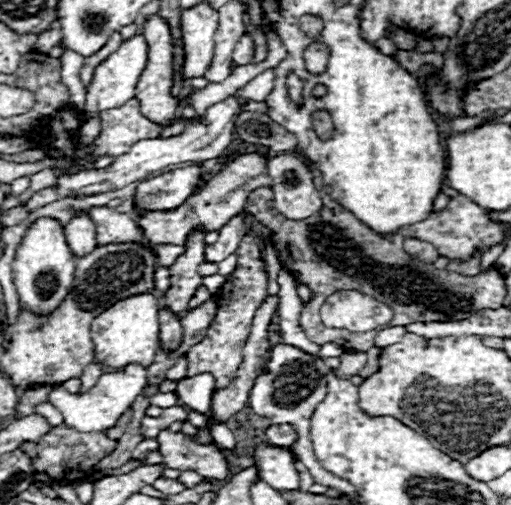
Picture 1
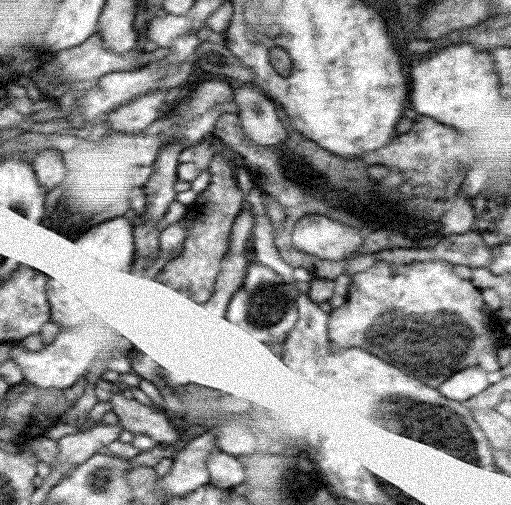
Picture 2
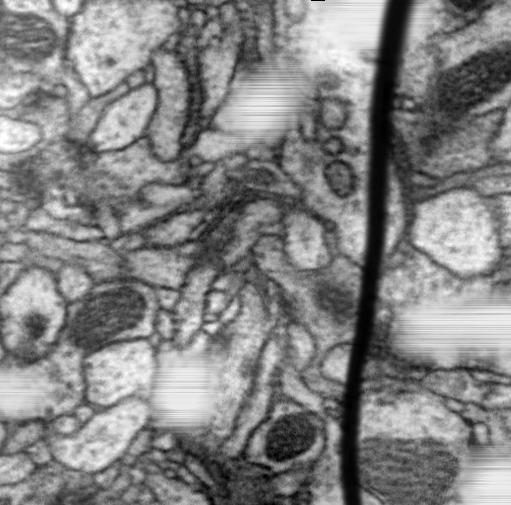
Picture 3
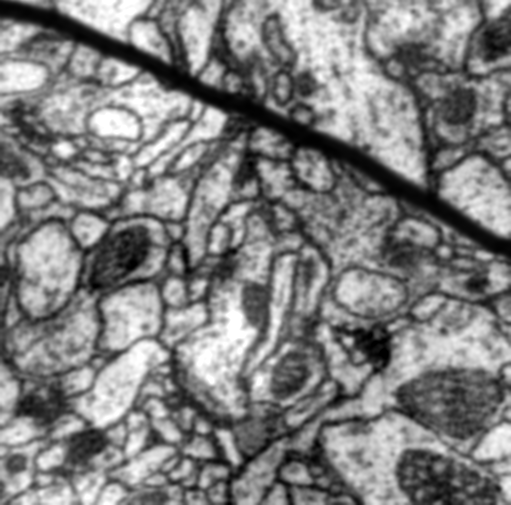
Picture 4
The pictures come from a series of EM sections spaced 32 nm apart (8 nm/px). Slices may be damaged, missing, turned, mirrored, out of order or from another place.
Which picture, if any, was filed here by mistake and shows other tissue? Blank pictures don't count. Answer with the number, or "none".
none

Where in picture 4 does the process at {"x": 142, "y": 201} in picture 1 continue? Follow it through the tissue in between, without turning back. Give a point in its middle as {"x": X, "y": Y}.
{"x": 190, "y": 157}

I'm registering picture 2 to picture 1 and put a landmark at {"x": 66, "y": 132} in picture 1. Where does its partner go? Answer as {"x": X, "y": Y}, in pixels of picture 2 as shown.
{"x": 27, "y": 71}

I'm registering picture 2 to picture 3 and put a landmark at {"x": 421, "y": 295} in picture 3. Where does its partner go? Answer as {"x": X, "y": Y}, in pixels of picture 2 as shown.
{"x": 431, "y": 157}

